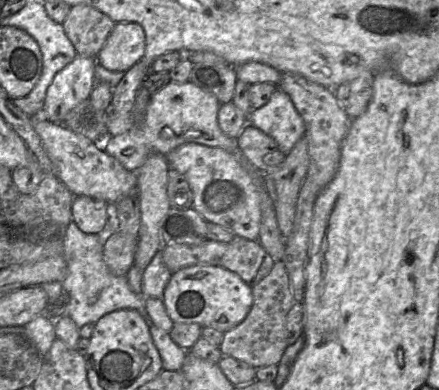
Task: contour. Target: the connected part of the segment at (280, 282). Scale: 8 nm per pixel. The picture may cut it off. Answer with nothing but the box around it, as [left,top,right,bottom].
[220,261,296,368]

